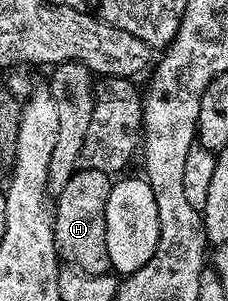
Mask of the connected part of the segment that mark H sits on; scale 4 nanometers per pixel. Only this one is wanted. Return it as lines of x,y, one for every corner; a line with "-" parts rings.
78,169
71,176
71,180
67,180
67,188
63,188
61,193
56,195
53,231
57,256
64,265
74,266
92,274
110,273
105,213
107,212
107,196
112,187
110,175
98,170

